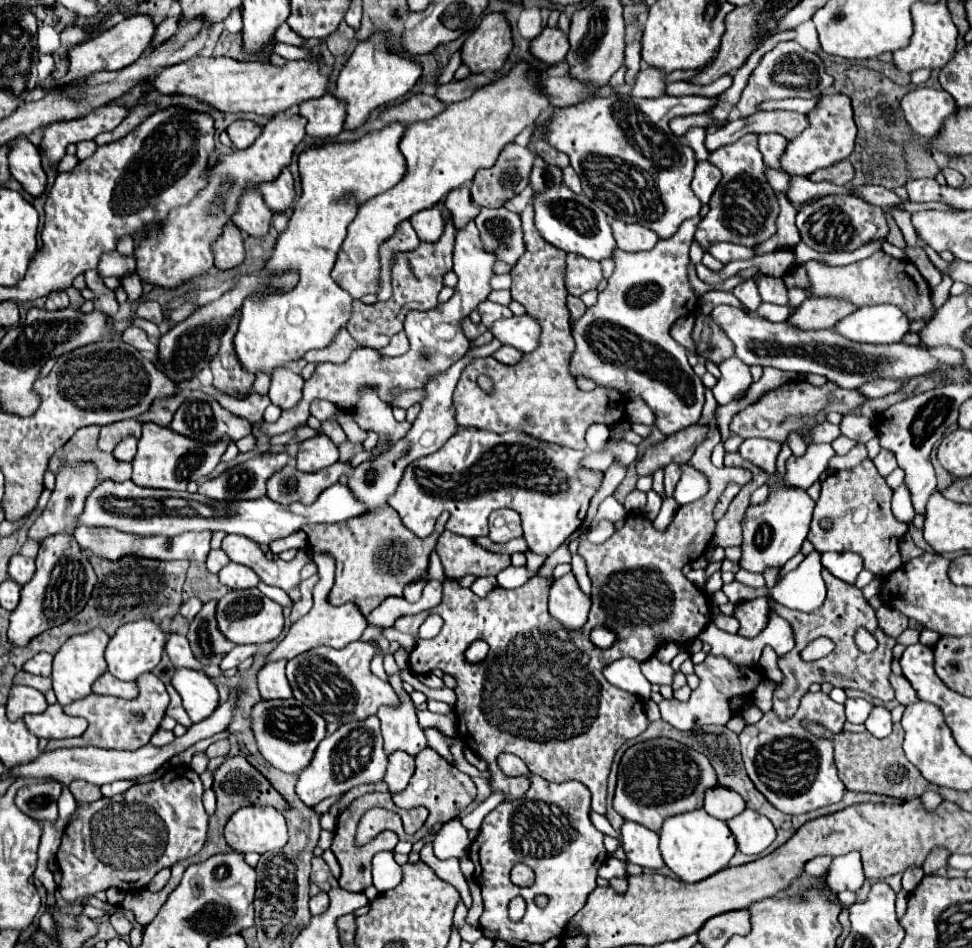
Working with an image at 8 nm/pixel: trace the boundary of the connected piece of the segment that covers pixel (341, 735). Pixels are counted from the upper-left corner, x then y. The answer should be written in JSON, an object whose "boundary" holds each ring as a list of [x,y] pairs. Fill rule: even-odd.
{"boundary":[[[370,716],[364,722],[348,722],[320,742],[312,764],[300,774],[296,782],[296,794],[306,806],[312,808],[320,800],[328,796],[346,794],[350,788],[358,784],[380,782],[384,778],[386,766],[388,766],[388,756],[384,754],[382,748],[380,720],[376,716]]]}

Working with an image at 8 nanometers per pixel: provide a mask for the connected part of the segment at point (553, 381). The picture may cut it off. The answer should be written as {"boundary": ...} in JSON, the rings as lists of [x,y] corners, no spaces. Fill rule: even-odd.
{"boundary":[[[526,206],[526,210],[520,214],[522,218],[522,230],[524,230],[524,242],[526,242],[526,252],[524,256],[514,264],[510,276],[512,276],[512,298],[516,302],[520,302],[526,308],[526,314],[530,314],[532,318],[538,320],[542,332],[540,332],[540,344],[534,352],[524,354],[522,360],[514,366],[506,366],[496,362],[492,356],[488,358],[474,358],[464,370],[462,376],[458,380],[458,386],[454,390],[454,408],[456,408],[456,420],[462,428],[480,428],[480,430],[490,430],[496,434],[504,434],[510,430],[522,430],[538,440],[546,440],[550,444],[558,444],[558,446],[566,446],[566,448],[574,448],[574,450],[584,450],[586,442],[584,442],[584,434],[592,424],[606,424],[608,428],[622,422],[622,418],[626,416],[626,402],[628,398],[618,392],[618,390],[610,390],[606,386],[598,386],[592,392],[582,392],[576,386],[574,376],[570,374],[570,358],[574,352],[574,338],[570,334],[570,314],[566,308],[566,288],[564,288],[564,268],[566,268],[566,254],[564,250],[558,250],[556,246],[550,246],[550,242],[546,242],[538,230],[534,230],[534,206]],[[480,374],[486,374],[494,380],[494,394],[488,396],[486,392],[480,390],[480,386],[476,384],[476,378]]]}

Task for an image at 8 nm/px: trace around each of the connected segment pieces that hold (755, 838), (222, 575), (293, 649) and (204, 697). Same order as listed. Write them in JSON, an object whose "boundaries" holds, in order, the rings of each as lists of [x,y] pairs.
{"boundaries":[[[[750,808],[730,818],[726,824],[734,834],[736,846],[742,854],[760,854],[776,838],[776,830],[770,820]]],[[[230,562],[228,566],[224,566],[218,572],[218,578],[222,584],[226,584],[232,590],[242,590],[242,588],[254,588],[258,586],[260,578],[256,576],[256,572],[252,572],[248,566],[242,564],[234,564]]],[[[312,554],[312,560],[318,566],[318,574],[320,579],[314,586],[314,606],[312,610],[302,616],[296,624],[292,624],[292,628],[288,630],[286,638],[268,654],[266,664],[268,662],[276,662],[276,660],[292,660],[294,656],[308,652],[316,646],[330,646],[330,648],[344,648],[346,644],[360,640],[362,632],[366,630],[366,618],[362,618],[358,606],[346,604],[346,606],[332,606],[328,602],[328,594],[333,587],[335,578],[335,562],[328,554]]],[[[186,668],[176,670],[172,684],[178,690],[178,694],[182,696],[184,708],[192,722],[200,722],[200,720],[208,718],[220,702],[218,688],[202,672],[194,672],[194,670],[186,670]]]]}

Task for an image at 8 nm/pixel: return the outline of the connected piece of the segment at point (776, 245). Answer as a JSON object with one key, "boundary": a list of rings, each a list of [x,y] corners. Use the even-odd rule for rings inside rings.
{"boundary":[[[778,194],[778,200],[780,200],[778,232],[770,240],[766,240],[762,246],[756,246],[754,256],[768,254],[768,252],[774,252],[774,250],[780,250],[780,248],[794,248],[800,242],[800,234],[798,234],[798,228],[794,224],[796,208],[788,202],[788,198],[784,194]]]}

